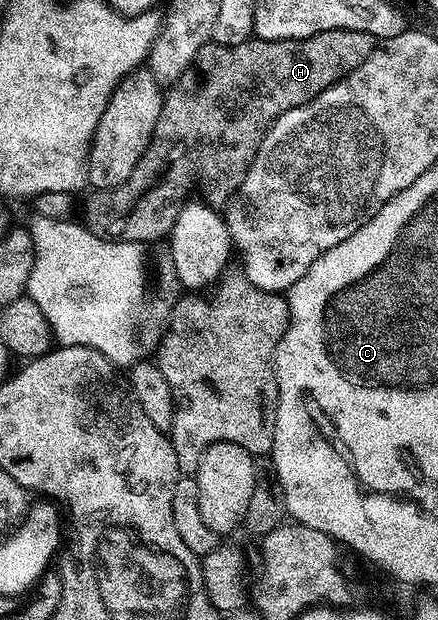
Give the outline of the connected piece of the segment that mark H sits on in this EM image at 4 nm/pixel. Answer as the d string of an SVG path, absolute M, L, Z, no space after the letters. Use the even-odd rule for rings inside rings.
M340 28L313 34L304 40L252 38L240 44L209 42L201 46L195 55L195 63L166 89L161 118L157 118L153 138L145 154L141 154L141 162L133 166L133 174L116 188L90 193L92 196L83 204L83 227L102 240L163 240L177 222L179 209L188 197L187 187L194 179L199 182L202 199L209 207L226 209L241 182L245 182L245 174L249 174L249 166L257 158L257 150L273 121L297 106L308 104L331 84L339 83L354 68L361 66L376 47L376 41L369 33Z

